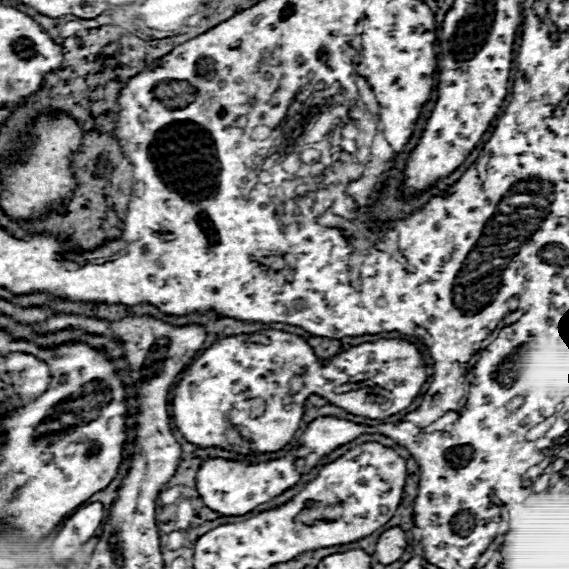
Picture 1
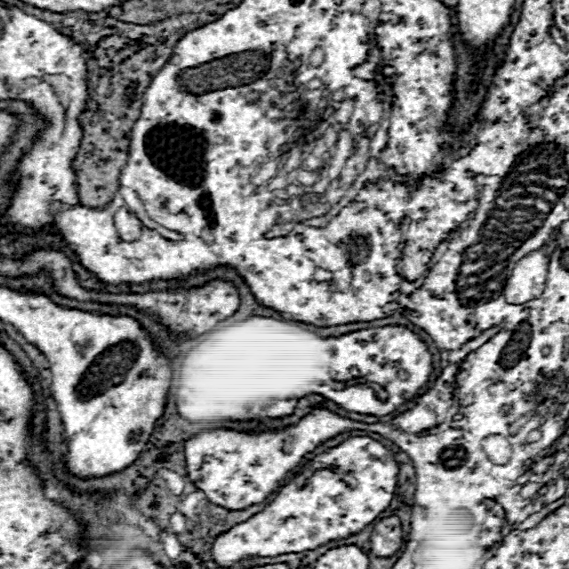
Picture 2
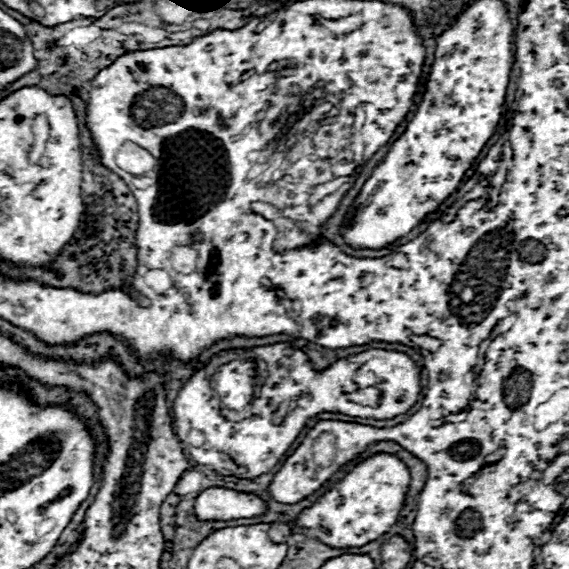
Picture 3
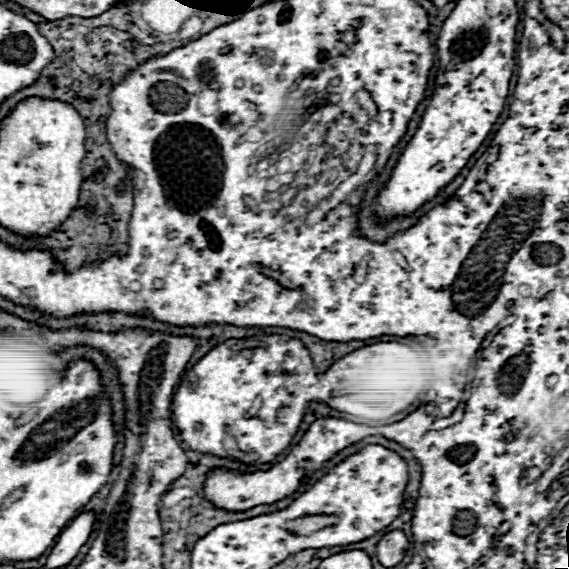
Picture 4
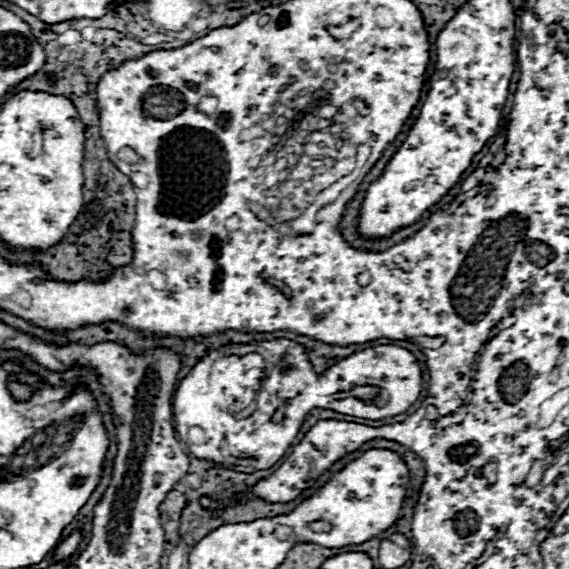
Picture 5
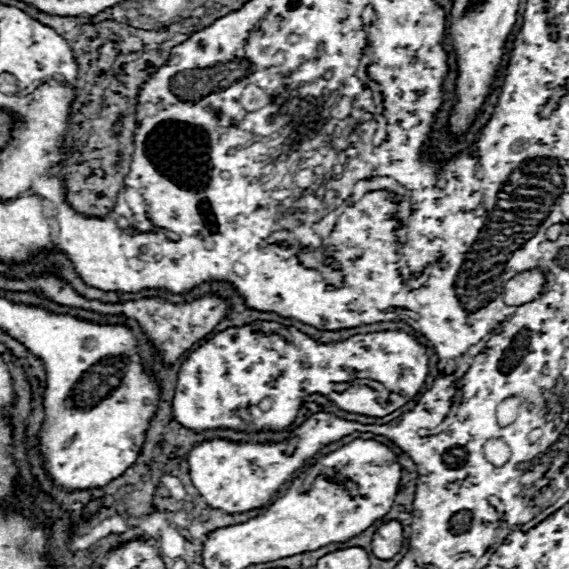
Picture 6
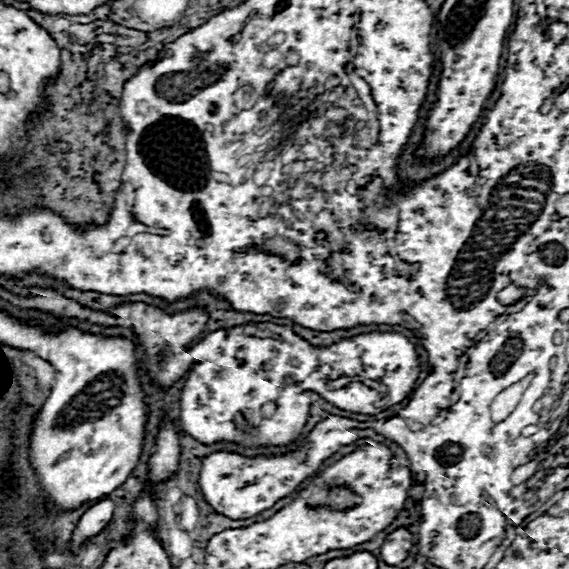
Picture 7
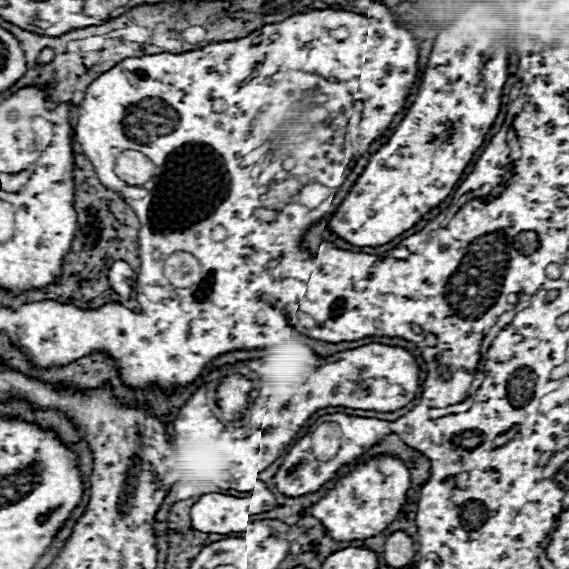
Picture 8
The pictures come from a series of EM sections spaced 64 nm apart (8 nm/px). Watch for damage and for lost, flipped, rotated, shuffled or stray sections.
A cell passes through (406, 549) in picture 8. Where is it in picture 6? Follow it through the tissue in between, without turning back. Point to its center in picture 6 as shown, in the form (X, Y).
(388, 542)

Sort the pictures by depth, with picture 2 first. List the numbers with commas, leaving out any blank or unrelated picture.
2, 6, 7, 1, 4, 5, 3, 8

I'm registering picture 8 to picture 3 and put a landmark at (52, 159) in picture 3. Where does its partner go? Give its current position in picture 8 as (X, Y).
(50, 167)

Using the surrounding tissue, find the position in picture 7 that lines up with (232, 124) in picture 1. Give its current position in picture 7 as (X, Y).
(225, 121)

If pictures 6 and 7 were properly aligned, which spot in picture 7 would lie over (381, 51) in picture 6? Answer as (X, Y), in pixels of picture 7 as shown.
(374, 48)

